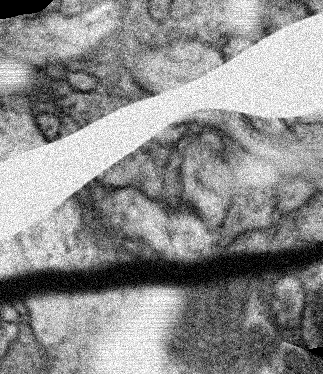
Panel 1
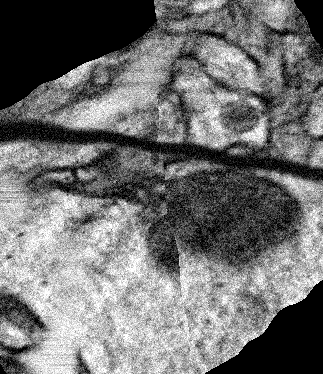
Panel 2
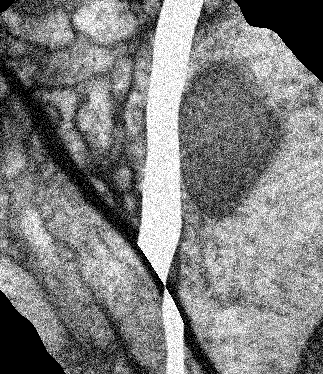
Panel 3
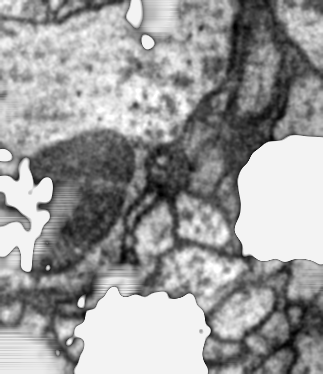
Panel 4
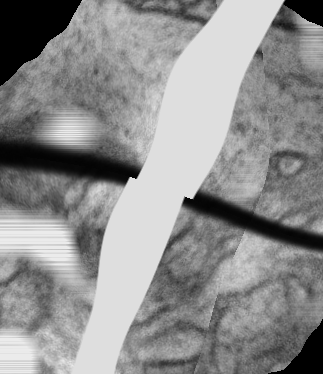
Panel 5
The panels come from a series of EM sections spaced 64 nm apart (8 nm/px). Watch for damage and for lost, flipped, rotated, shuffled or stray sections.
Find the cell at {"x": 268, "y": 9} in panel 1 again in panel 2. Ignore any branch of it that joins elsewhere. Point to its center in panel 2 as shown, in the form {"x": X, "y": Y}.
{"x": 282, "y": 14}

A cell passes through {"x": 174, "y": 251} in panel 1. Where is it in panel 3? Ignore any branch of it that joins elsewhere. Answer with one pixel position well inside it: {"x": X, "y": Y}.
{"x": 95, "y": 120}

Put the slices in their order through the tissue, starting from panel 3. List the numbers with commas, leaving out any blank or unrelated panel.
3, 2, 4, 5, 1

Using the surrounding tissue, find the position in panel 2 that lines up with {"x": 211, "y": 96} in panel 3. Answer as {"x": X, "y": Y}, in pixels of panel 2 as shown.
{"x": 263, "y": 201}

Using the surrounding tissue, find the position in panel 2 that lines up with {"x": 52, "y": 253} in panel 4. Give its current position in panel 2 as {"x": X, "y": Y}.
{"x": 277, "y": 205}

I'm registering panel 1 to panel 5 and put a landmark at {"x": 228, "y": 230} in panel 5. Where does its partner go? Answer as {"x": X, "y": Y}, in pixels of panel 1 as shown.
{"x": 152, "y": 149}

